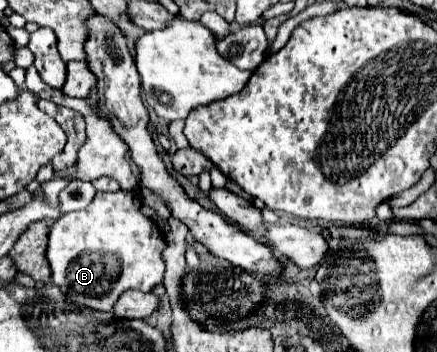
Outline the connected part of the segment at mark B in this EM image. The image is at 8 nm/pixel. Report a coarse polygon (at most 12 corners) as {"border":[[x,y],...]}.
{"border":[[128,191],[50,229],[52,285],[112,311],[164,277],[160,227]]}

